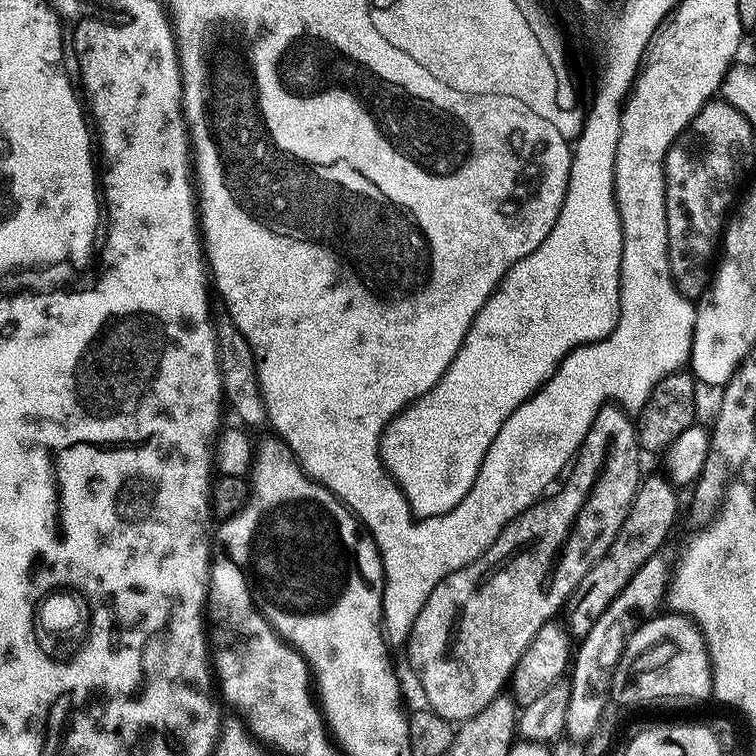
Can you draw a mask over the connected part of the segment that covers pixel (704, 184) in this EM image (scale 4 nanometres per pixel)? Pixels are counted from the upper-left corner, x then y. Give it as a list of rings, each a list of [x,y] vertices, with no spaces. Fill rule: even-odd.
[[[712,98],[688,121],[664,159],[670,274],[687,300],[699,301],[709,291],[724,229],[738,200],[736,191],[748,168],[744,156],[752,152],[752,135],[750,121],[735,106],[723,98]]]

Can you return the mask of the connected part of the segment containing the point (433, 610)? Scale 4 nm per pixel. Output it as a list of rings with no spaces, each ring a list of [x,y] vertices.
[[[605,406],[598,410],[598,414],[594,418],[594,422],[590,426],[590,430],[584,439],[588,443],[588,448],[612,448],[610,458],[602,460],[606,462],[606,466],[598,466],[592,482],[604,482],[610,488],[610,512],[606,514],[604,520],[600,520],[598,516],[590,516],[590,514],[572,514],[572,508],[568,512],[562,512],[562,506],[566,506],[566,502],[570,502],[568,506],[572,506],[572,500],[568,498],[570,481],[565,479],[562,487],[556,492],[556,497],[552,501],[548,498],[541,499],[523,512],[516,520],[512,520],[498,534],[498,538],[485,550],[473,564],[468,564],[465,568],[457,568],[454,574],[450,574],[441,584],[432,585],[432,593],[430,598],[426,598],[426,606],[422,606],[422,610],[418,614],[418,618],[412,624],[412,632],[406,641],[406,649],[408,648],[408,660],[412,663],[412,668],[416,671],[416,676],[420,679],[420,684],[424,687],[424,696],[427,707],[433,712],[437,712],[442,718],[453,722],[463,722],[469,720],[474,714],[483,712],[486,706],[490,706],[490,702],[495,696],[501,695],[505,691],[506,685],[509,683],[514,666],[518,662],[518,658],[522,658],[522,650],[526,650],[526,646],[530,646],[530,642],[534,638],[534,634],[538,634],[538,630],[546,623],[553,619],[552,616],[556,611],[563,609],[567,605],[572,591],[575,590],[582,582],[582,578],[586,578],[586,574],[598,561],[608,553],[608,548],[614,542],[614,538],[618,534],[618,530],[622,530],[622,522],[626,522],[626,514],[630,514],[630,506],[636,497],[636,491],[640,488],[642,479],[642,471],[640,472],[640,456],[642,457],[642,449],[638,441],[636,441],[636,425],[633,417],[629,415],[625,409],[619,406]]]

